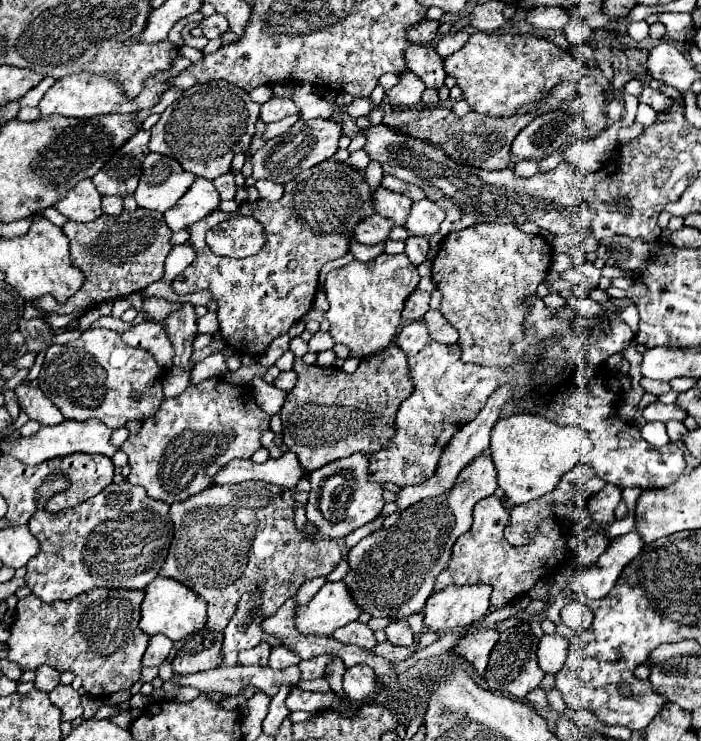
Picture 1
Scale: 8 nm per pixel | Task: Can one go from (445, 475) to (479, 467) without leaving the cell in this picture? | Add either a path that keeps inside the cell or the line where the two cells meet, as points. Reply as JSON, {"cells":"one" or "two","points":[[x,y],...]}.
{"cells":"two","points":[[400,512],[408,509],[412,504],[420,502],[420,500],[433,498],[445,491],[451,490],[460,472],[474,458],[488,452]]}

